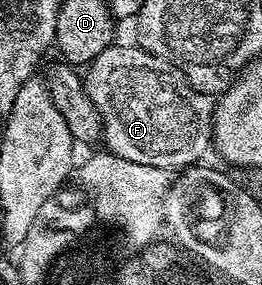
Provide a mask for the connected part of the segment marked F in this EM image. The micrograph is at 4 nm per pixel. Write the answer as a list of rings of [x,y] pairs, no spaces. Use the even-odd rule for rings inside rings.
[[[114,42],[106,50],[102,50],[102,54],[98,54],[98,58],[94,58],[92,63],[87,65],[86,71],[83,73],[82,79],[84,82],[84,89],[90,98],[90,102],[94,104],[100,115],[100,121],[104,123],[104,130],[102,133],[102,140],[107,151],[112,152],[118,158],[126,158],[130,162],[138,162],[142,166],[154,166],[155,168],[166,168],[169,170],[183,170],[191,168],[204,156],[204,151],[209,151],[212,144],[212,110],[214,107],[213,97],[195,92],[186,82],[186,78],[174,65],[168,60],[158,58],[154,54],[150,54],[145,48],[133,46],[131,43],[120,44],[121,42]]]

